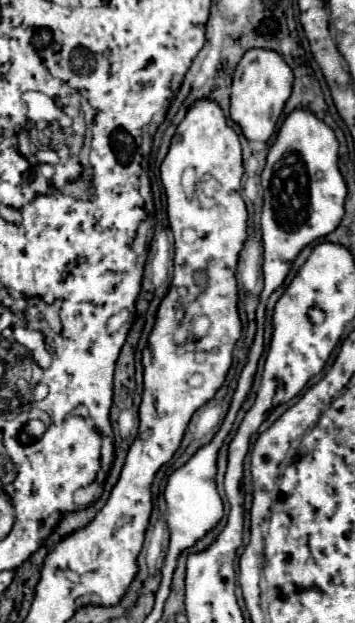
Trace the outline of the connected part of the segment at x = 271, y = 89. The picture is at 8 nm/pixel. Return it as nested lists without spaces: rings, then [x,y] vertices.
[[[254,48],[242,56],[232,82],[230,118],[242,128],[246,140],[264,144],[270,140],[270,136],[276,132],[276,122],[284,110],[284,104],[292,94],[292,82],[294,74],[290,66],[274,50]]]

